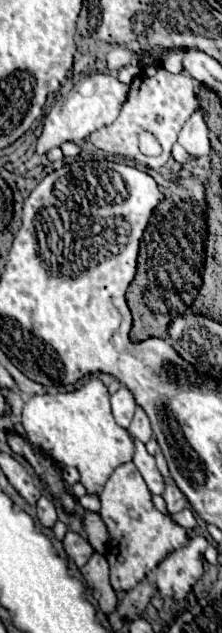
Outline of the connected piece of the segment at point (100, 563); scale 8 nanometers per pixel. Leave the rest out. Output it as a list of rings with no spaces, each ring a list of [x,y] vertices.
[[[92,555],[90,561],[80,569],[84,575],[94,599],[98,601],[98,607],[104,615],[110,615],[116,609],[116,593],[110,587],[110,571],[108,561],[104,555]]]

